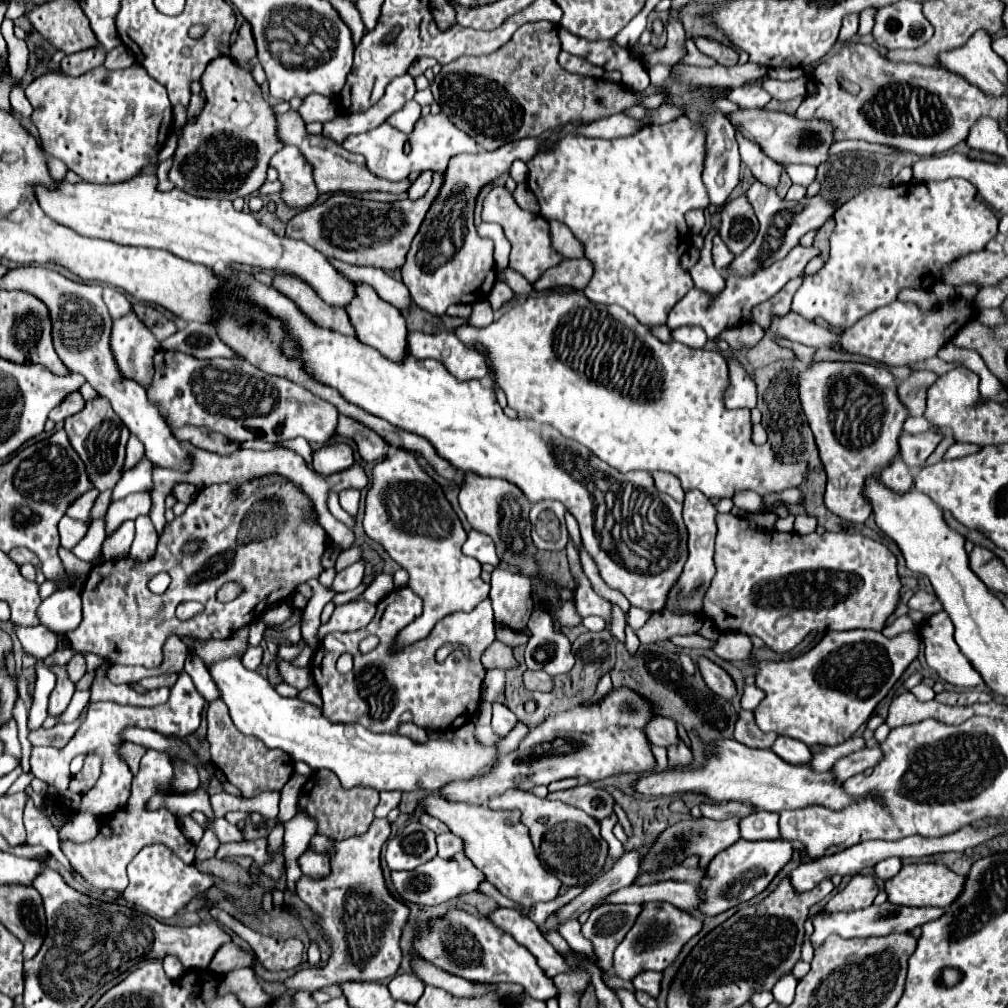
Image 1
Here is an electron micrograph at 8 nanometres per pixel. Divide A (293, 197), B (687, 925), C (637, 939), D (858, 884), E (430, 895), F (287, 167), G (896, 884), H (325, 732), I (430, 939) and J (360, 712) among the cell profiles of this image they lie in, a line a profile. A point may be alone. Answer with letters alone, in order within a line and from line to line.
A F
B C
D
E
G
H
I
J

